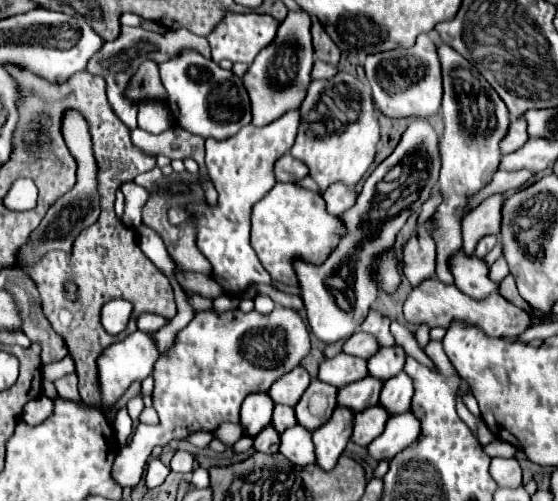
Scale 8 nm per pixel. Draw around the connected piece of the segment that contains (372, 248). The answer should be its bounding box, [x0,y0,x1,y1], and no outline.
[295,119,439,345]

